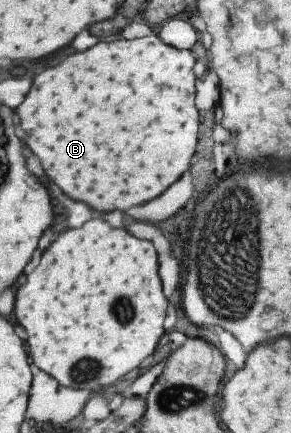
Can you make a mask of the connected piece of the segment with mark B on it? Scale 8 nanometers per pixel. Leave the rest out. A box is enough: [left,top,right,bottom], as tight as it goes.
[18,35,200,211]

